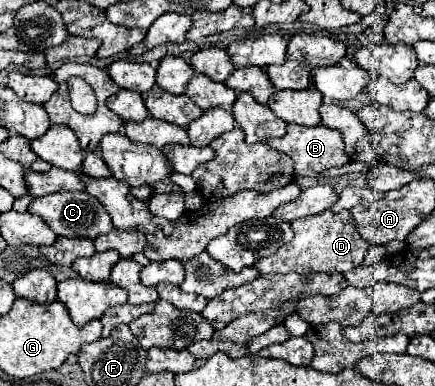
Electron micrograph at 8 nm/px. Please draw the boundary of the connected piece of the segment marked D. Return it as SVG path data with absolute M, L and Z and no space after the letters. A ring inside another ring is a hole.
M323 212L319 216L307 216L301 220L293 220L293 240L281 246L275 254L269 258L263 258L255 266L259 268L261 274L287 274L287 272L297 272L297 274L315 274L315 272L347 272L353 270L353 266L359 266L369 250L367 240L359 234L355 228L355 222L351 218L351 212Z

